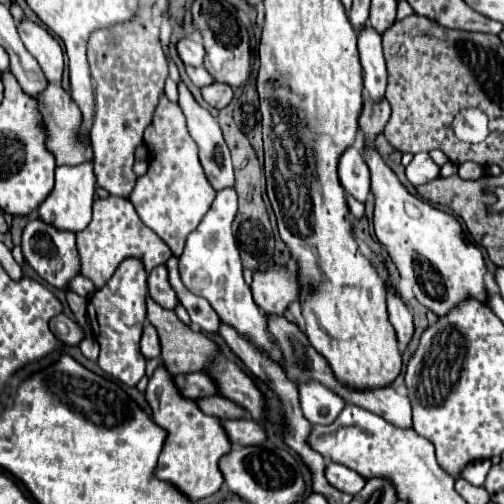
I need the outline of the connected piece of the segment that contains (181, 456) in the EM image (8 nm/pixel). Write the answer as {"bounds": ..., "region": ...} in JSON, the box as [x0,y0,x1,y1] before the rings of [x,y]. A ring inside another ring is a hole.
{"bounds":[145,363,231,501],"region":[[[161,363],[155,369],[145,391],[145,397],[153,409],[153,421],[169,433],[165,447],[161,451],[155,475],[179,487],[191,501],[197,501],[217,493],[219,487],[223,485],[219,459],[231,451],[231,441],[221,425],[221,419],[203,415],[197,401],[179,397],[179,389],[175,389],[175,383],[171,381],[171,377],[173,375],[167,373],[167,367]]]}

